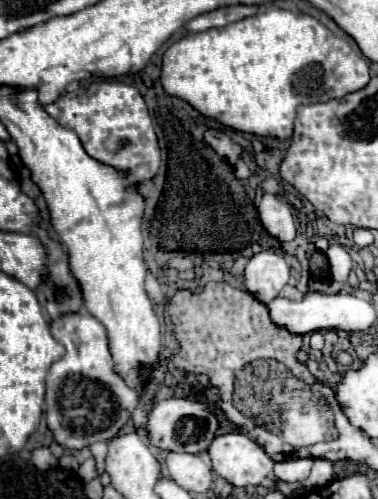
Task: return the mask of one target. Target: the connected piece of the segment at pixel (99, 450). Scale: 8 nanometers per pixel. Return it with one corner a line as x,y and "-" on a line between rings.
96,442
96,444
88,446
88,448
90,448
90,452
92,452
94,460
96,460
96,470
98,470
98,476
102,476
102,474
104,474
104,456
106,456
106,446
104,446
102,442

